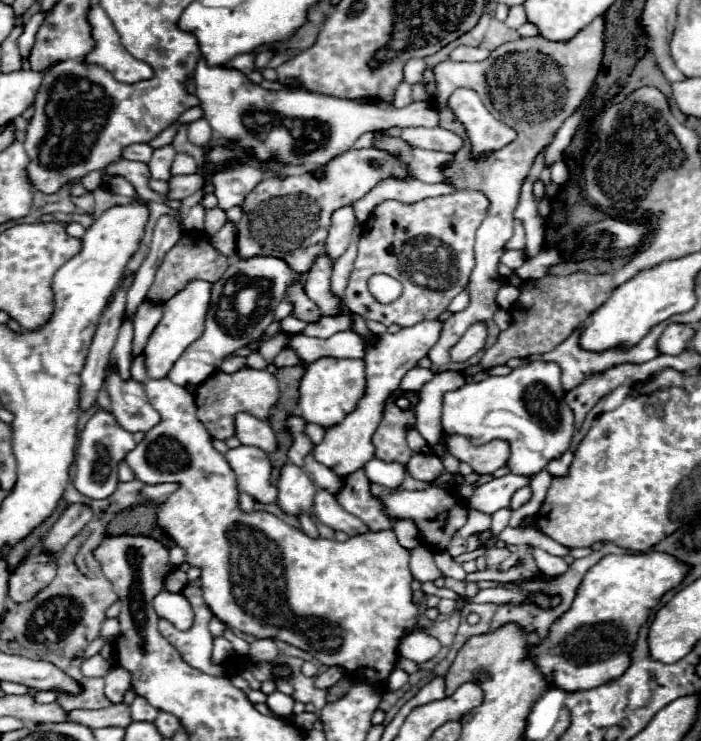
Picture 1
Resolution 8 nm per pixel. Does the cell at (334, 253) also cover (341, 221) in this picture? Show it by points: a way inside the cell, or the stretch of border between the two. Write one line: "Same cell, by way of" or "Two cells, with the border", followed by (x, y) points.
Same cell, by way of (335, 237)

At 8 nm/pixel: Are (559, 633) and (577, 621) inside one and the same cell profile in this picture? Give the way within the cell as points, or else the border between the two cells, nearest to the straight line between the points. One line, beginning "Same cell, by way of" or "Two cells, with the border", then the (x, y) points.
Same cell, by way of (567, 625)

